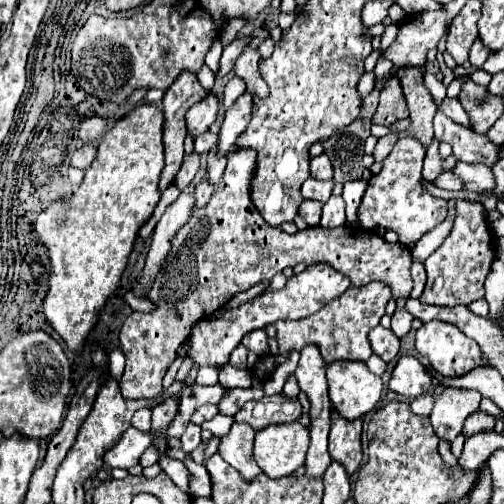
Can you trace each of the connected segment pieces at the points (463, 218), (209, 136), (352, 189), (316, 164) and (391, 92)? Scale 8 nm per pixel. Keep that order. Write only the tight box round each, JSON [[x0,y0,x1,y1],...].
[[419,198,495,306],[195,130,217,154],[343,180,367,226],[311,154,333,180],[373,76,409,124]]

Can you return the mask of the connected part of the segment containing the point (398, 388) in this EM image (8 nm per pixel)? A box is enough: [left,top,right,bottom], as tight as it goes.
[389,356,433,398]

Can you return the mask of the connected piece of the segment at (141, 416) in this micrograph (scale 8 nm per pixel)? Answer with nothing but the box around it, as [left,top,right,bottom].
[131,410,151,430]

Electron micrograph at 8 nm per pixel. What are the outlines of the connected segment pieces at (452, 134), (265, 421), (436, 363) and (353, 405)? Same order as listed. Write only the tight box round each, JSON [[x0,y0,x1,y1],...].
[[433,112,497,166],[237,394,301,432],[415,322,483,376],[327,360,383,420]]

